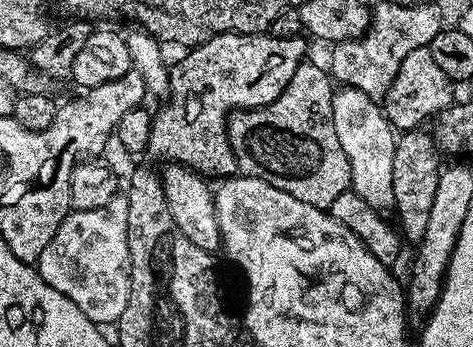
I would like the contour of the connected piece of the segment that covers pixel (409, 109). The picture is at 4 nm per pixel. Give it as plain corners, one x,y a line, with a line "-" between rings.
420,47
403,57
403,65
399,67
399,73
395,73
395,81
391,81
388,91
385,92
385,117
389,120
390,127
401,133
420,128
425,122
428,124
442,111
453,106
453,90
453,80
447,77
447,73
443,73
443,69
439,69
438,63
431,58
428,47

